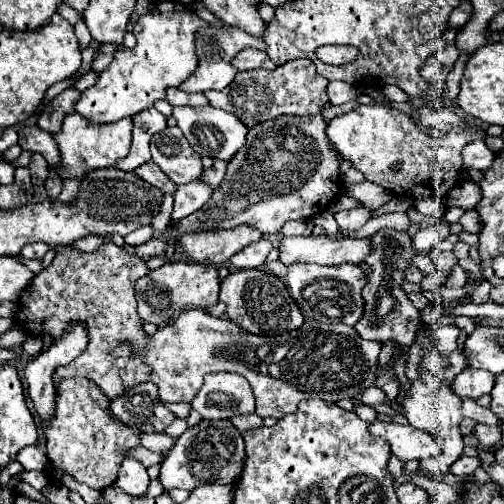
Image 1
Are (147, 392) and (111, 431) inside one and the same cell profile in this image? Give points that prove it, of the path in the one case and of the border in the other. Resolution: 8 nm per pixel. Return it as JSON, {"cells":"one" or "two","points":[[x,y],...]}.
{"cells":"two","points":[[110,401],[111,416],[113,416],[115,420],[121,421],[122,423],[127,423],[129,426],[131,426],[131,428],[138,430],[140,433]]}

